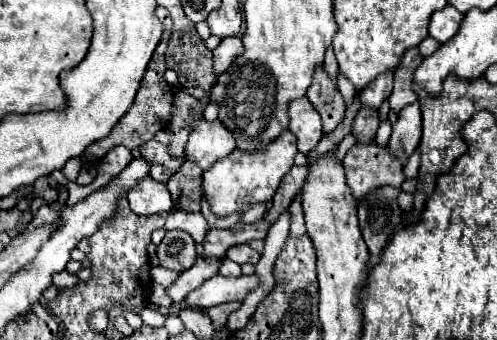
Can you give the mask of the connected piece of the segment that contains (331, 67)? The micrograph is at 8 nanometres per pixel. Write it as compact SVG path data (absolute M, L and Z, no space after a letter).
M328 46L328 50L326 50L326 60L324 60L324 70L326 70L326 74L330 74L330 76L332 76L332 80L334 80L334 82L338 80L338 62L336 62L336 58L334 58L332 46Z

